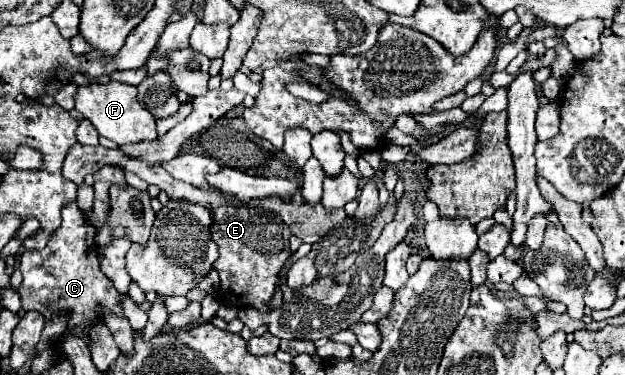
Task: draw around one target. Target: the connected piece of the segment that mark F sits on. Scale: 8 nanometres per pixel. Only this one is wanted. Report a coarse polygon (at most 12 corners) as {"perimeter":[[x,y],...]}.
{"perimeter":[[123,82],[77,86],[75,108],[115,144],[157,140]]}

